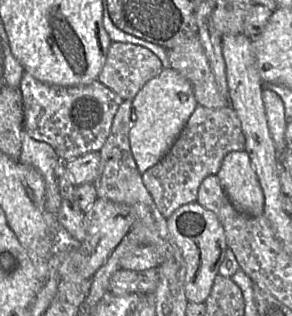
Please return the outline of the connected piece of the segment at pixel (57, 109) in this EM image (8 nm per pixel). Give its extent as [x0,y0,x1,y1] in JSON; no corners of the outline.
[19,71,124,162]

